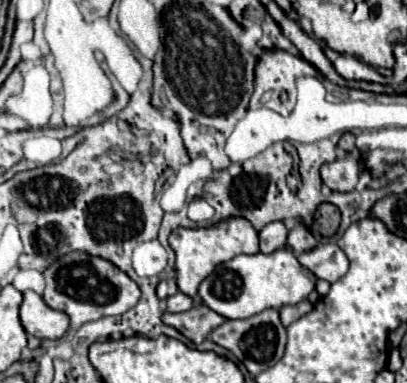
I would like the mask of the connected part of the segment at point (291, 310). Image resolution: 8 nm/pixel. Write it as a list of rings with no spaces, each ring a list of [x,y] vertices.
[[[308,299],[300,301],[300,305],[286,305],[284,309],[280,309],[282,325],[288,327],[290,323],[294,323],[294,321],[298,321],[302,315],[306,315],[310,309],[312,309],[312,303],[310,303]]]

